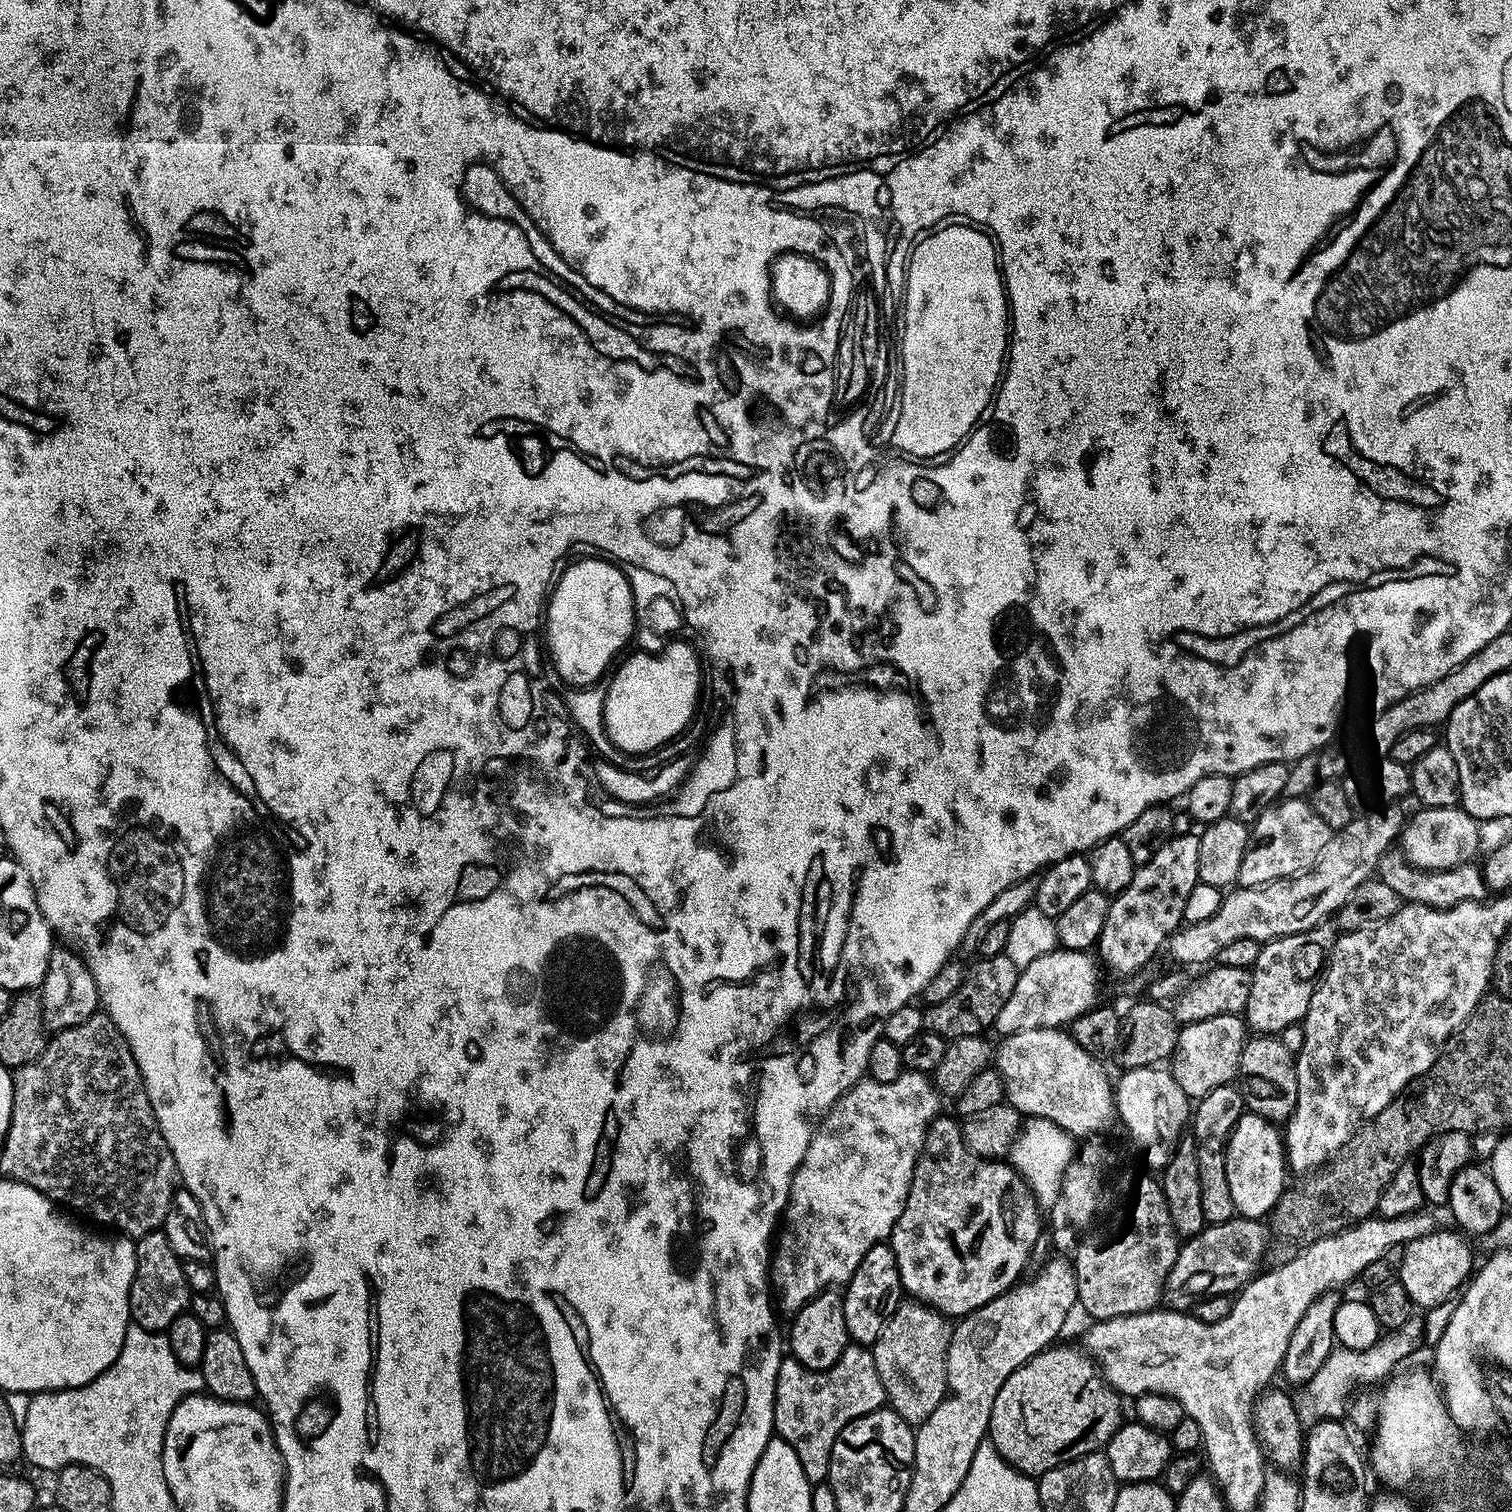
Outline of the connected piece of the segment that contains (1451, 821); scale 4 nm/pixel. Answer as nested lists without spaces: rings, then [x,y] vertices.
[[[1421,807],[1407,817],[1404,830],[1398,841],[1399,851],[1404,853],[1408,863],[1415,868],[1426,868],[1434,872],[1443,872],[1445,868],[1457,868],[1459,864],[1469,863],[1473,859],[1476,847],[1480,844],[1481,825],[1465,812],[1463,808],[1426,808]]]

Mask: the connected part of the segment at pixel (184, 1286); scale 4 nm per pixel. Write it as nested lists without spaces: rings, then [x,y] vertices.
[[[163,1230],[136,1240],[136,1269],[130,1286],[130,1320],[135,1327],[163,1333],[179,1315],[189,1311],[190,1289],[181,1257],[170,1246]]]

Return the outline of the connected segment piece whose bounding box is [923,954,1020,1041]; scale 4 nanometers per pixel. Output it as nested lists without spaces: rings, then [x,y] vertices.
[[[997,954],[981,964],[957,992],[949,994],[945,1000],[923,1009],[924,1026],[927,1031],[937,1032],[945,1040],[957,1040],[963,1036],[979,1036],[995,1025],[1000,1010],[1010,998],[1016,986],[1020,969],[1008,956]]]

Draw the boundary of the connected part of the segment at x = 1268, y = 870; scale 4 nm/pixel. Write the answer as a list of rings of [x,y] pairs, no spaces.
[[[1284,798],[1267,808],[1254,825],[1254,836],[1260,841],[1253,843],[1242,858],[1241,872],[1239,876],[1239,887],[1256,888],[1260,884],[1269,884],[1275,880],[1286,880],[1293,876],[1299,876],[1301,872],[1308,871],[1317,858],[1322,854],[1322,849],[1326,847],[1326,842],[1330,842],[1333,828],[1326,826],[1318,814],[1314,814],[1311,803],[1304,798]]]

